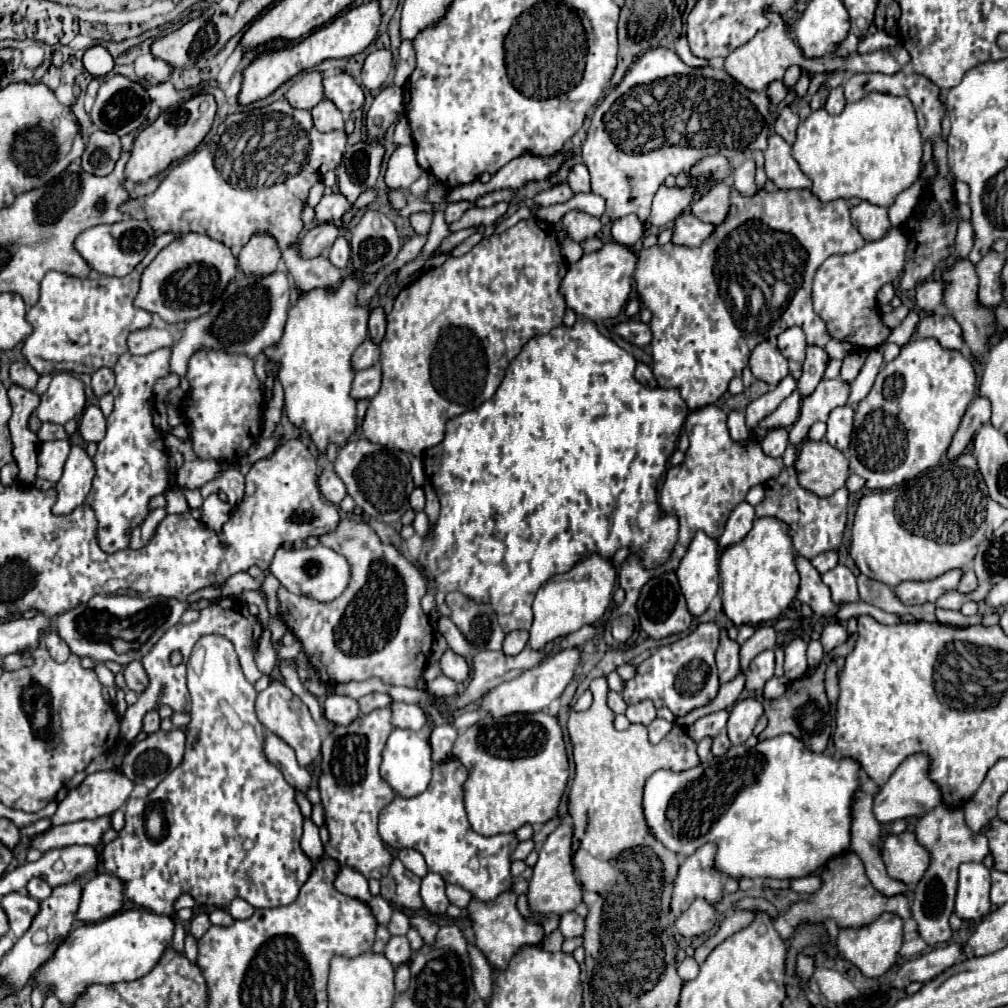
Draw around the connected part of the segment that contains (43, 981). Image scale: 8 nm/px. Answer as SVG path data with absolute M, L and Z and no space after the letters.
M124 910L96 924L84 924L68 934L54 956L36 972L38 986L52 986L62 1004L70 1006L90 984L130 982L146 976L172 942L176 922L172 916L150 910Z

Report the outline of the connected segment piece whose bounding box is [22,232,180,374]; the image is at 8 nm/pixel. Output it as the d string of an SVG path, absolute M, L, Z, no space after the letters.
M178 232L158 236L142 264L124 278L102 276L96 280L90 278L80 280L60 272L48 272L42 280L40 300L26 312L26 322L32 326L32 334L24 340L22 354L28 360L28 364L38 374L46 374L46 370L92 374L102 366L112 368L118 362L120 354L128 350L126 348L128 334L140 328L148 328L152 322L150 312L138 310L132 304L134 296L138 294L142 270L166 244L170 244L178 236L180 236Z

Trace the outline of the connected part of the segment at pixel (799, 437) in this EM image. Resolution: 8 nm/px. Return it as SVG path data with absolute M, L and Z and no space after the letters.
M824 378L816 390L802 400L802 408L800 408L800 418L798 422L790 428L790 446L784 452L784 464L792 466L796 460L796 448L798 444L806 438L810 426L814 422L826 422L828 414L836 408L836 406L844 406L848 402L850 396L850 384L844 382L842 378Z

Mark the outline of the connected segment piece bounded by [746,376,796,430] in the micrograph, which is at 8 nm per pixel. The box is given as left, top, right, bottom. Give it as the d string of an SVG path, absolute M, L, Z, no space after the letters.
M786 376L772 392L760 396L758 400L750 402L748 408L746 408L746 422L748 422L748 428L754 430L758 426L760 420L764 420L766 416L770 416L784 398L788 398L792 394L792 390L796 388L796 382L792 376Z

